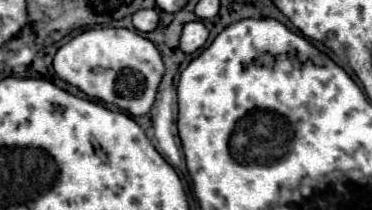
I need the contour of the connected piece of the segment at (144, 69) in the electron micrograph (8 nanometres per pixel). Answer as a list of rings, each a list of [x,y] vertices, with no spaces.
[[[88,29],[62,45],[52,61],[52,67],[60,79],[78,87],[90,97],[104,103],[118,105],[130,115],[146,115],[154,103],[156,89],[164,75],[164,63],[158,49],[128,29]]]

